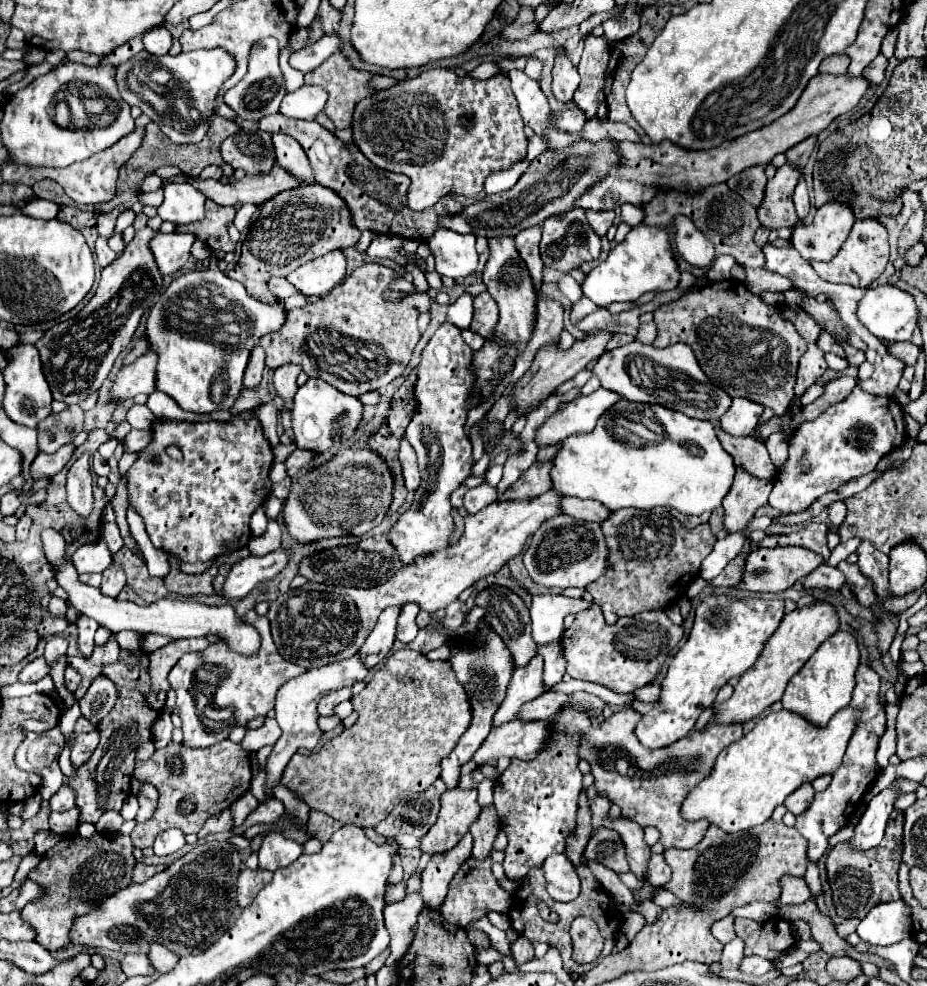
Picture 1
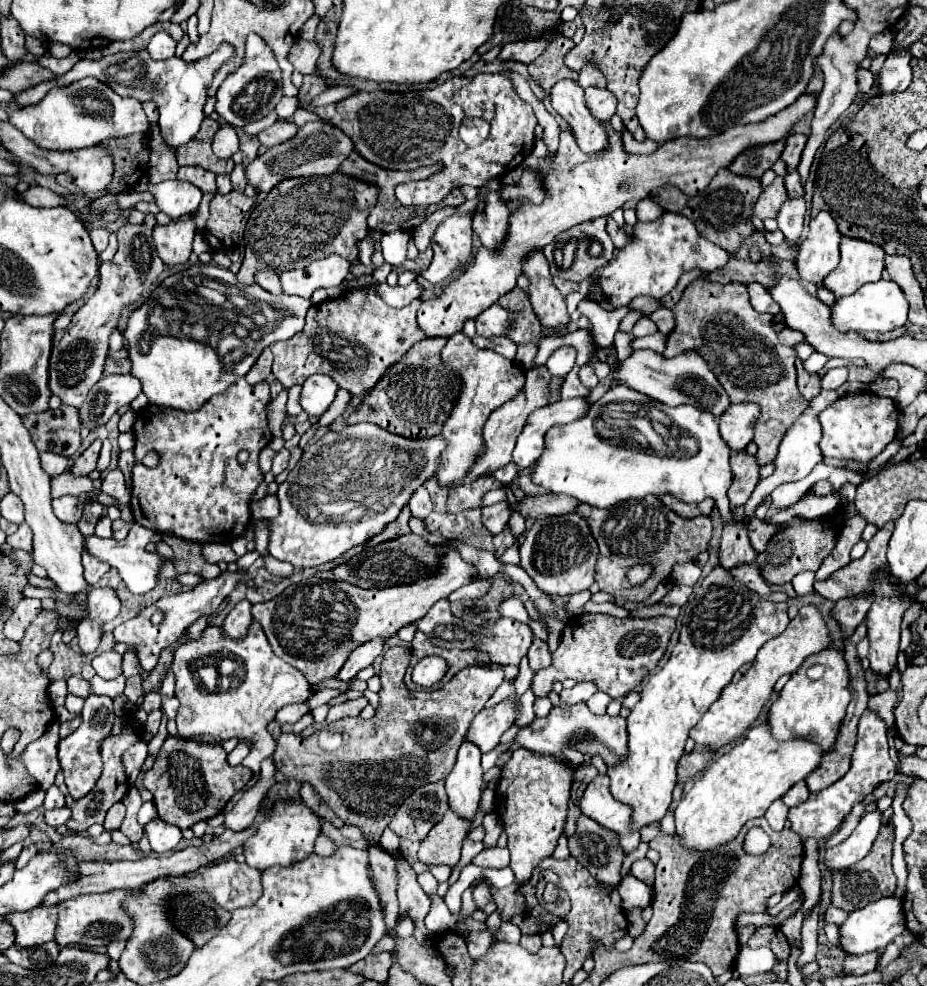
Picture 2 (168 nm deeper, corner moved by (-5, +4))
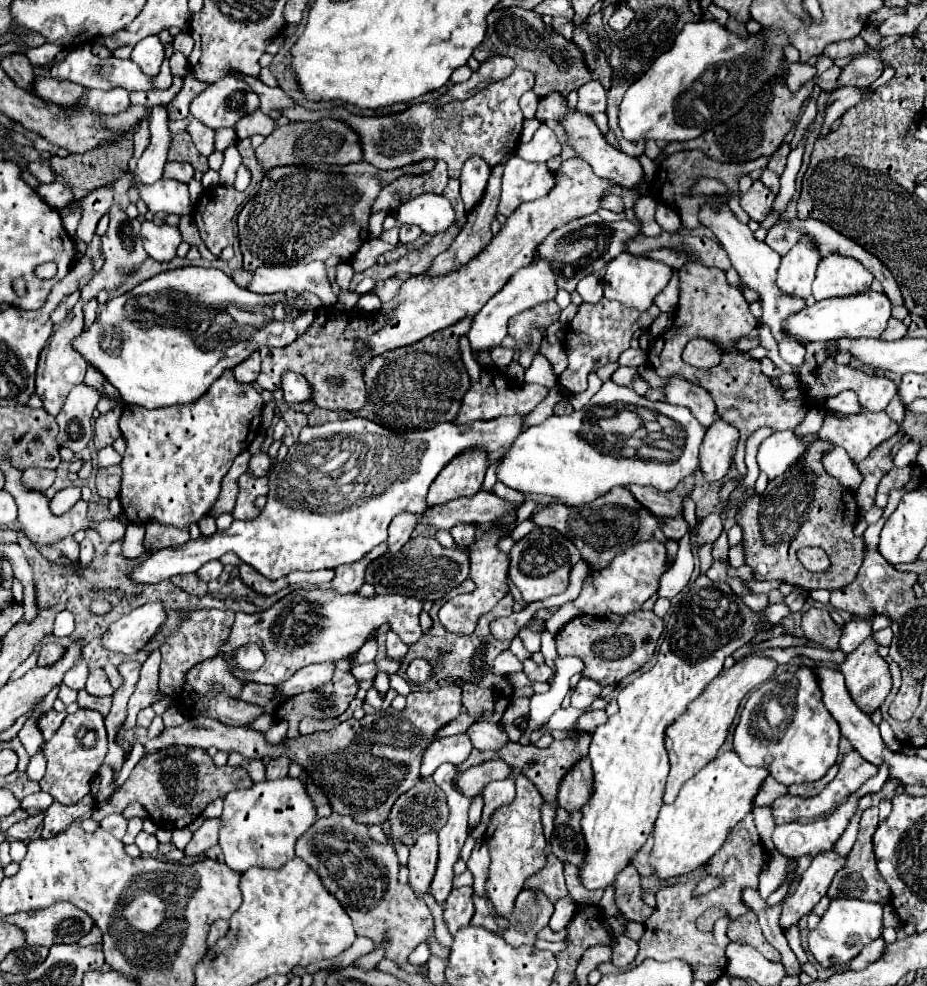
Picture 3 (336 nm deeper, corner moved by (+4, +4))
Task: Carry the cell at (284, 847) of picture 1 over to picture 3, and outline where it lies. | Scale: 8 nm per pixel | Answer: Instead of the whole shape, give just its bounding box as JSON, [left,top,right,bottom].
[219,779,317,873]

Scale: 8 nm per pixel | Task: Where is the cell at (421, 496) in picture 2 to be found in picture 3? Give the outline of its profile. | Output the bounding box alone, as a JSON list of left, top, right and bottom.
[387,513,419,553]

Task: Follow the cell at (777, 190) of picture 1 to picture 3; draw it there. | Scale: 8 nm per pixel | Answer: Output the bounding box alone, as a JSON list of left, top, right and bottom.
[741,181,775,223]

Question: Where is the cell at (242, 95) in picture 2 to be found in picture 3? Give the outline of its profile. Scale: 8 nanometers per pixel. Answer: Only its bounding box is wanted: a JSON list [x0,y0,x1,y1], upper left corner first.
[189,73,259,129]

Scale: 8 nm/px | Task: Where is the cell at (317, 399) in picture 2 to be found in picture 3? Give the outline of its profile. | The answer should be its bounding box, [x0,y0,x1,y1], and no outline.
[281,371,311,403]

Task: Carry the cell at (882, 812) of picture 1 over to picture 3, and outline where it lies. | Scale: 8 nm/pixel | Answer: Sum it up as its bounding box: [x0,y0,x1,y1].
[779,851,845,931]

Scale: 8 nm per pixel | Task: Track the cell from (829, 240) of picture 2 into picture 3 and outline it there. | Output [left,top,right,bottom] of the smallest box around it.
[777,237,821,299]

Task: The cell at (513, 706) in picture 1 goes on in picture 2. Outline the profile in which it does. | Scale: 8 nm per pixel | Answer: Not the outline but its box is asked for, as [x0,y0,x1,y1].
[466,695,518,753]

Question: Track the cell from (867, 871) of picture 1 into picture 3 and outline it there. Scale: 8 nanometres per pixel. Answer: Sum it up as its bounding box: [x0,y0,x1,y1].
[827,807,891,903]

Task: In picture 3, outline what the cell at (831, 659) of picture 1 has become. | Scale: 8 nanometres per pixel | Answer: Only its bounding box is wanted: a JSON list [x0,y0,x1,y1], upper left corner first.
[733,667,841,787]

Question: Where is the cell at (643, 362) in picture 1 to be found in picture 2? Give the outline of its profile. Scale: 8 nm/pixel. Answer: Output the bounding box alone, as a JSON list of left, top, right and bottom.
[614,349,730,417]

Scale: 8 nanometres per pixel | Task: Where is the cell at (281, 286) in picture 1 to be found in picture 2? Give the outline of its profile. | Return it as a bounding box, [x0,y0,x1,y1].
[256,271,282,295]

